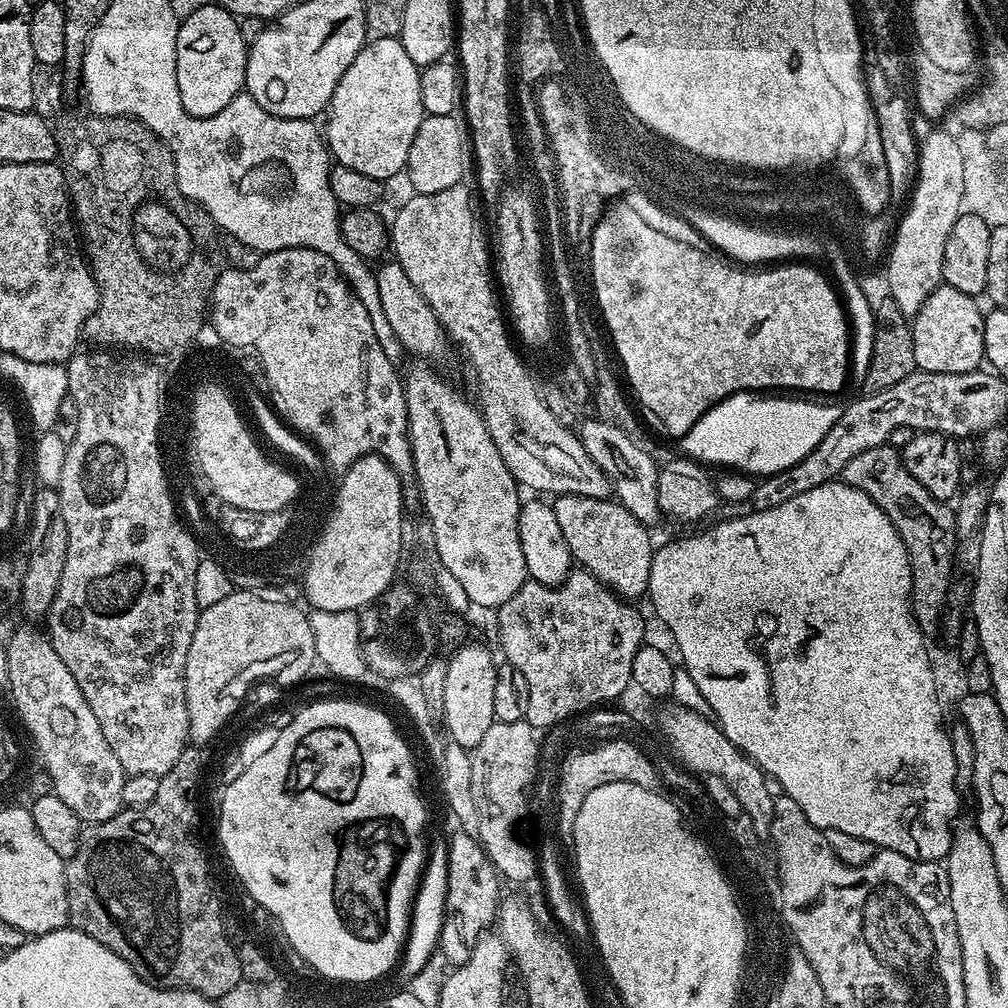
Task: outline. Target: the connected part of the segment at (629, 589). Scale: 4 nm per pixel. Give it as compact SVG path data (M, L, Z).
M559 496L554 500L554 507L558 514L558 526L562 526L562 538L566 538L566 546L570 546L570 554L573 561L583 571L589 572L594 578L601 580L607 588L612 589L617 596L623 598L628 602L636 602L639 596L643 597L648 590L648 583L650 582L650 566L652 565L652 553L654 551L654 543L648 537L649 529L638 518L634 518L634 514L630 514L630 510L626 510L623 504L617 502L615 499L609 498L607 500L599 500L598 498L588 498L586 496Z

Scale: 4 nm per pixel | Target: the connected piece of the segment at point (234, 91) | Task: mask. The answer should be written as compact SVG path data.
M219 3L204 4L201 8L196 8L187 17L181 19L180 29L178 30L178 38L176 39L176 73L178 74L178 94L182 98L182 106L192 116L198 118L210 118L214 114L218 114L218 110L226 110L226 106L230 106L230 102L238 95L245 91L244 79L246 78L246 62L248 61L248 50L250 45L242 40L241 31L239 29L240 21L232 13L227 12L220 7Z

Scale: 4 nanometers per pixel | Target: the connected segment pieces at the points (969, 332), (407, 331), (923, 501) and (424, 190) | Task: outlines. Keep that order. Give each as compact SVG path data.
M950 285L940 287L926 298L922 310L911 321L914 338L914 358L916 367L922 372L938 374L962 374L975 372L984 360L984 317L980 312L977 297L962 294Z
M395 262L383 264L379 265L381 268L375 269L378 298L382 298L382 312L386 314L386 322L390 322L405 353L409 357L411 355L421 356L424 359L421 361L424 362L432 362L428 360L436 360L439 356L446 355L448 344L450 348L450 337L445 332L440 319L434 314L430 302L426 302L426 298L422 298L422 294L414 286L414 282L410 282L410 278L406 278L406 270L402 270L400 264Z
M879 444L862 450L855 458L846 462L842 473L845 484L862 490L890 518L894 530L902 538L908 551L910 574L912 575L912 617L925 637L932 638L940 632L940 615L944 603L950 600L954 583L952 567L956 564L956 538L958 531L956 514L947 503L932 494L910 470L906 470L903 455L891 444Z
M438 114L425 115L418 126L418 134L414 134L414 142L410 142L406 177L412 183L412 192L425 196L438 194L438 190L450 190L450 186L465 183L464 175L474 168L472 154L472 134L468 130L468 121L463 115Z

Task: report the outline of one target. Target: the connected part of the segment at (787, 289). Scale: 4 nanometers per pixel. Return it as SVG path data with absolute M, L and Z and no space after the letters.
M624 202L613 203L604 209L603 216L596 222L599 232L590 234L590 267L594 270L596 284L595 307L600 308L604 315L604 324L612 335L612 344L620 355L620 364L637 398L670 435L683 438L713 406L738 392L801 388L804 391L801 393L816 394L812 392L836 392L843 386L844 380L846 384L850 376L850 321L833 281L823 271L820 273L808 262L784 262L779 266L753 270L748 266L737 266L727 259L712 260L712 256L700 256L700 252L692 252L692 248L684 248L684 244L672 244L672 240L656 236L652 228L644 228L642 218L635 217L635 206L620 203Z

